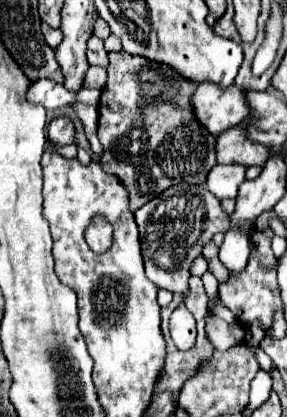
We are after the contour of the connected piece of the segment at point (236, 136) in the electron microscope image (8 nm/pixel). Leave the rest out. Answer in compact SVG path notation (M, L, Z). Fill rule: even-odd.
M239 125L223 131L217 137L217 161L219 163L241 163L241 165L259 165L263 167L271 149L267 145L255 145L255 141L247 141L243 137L243 129Z

